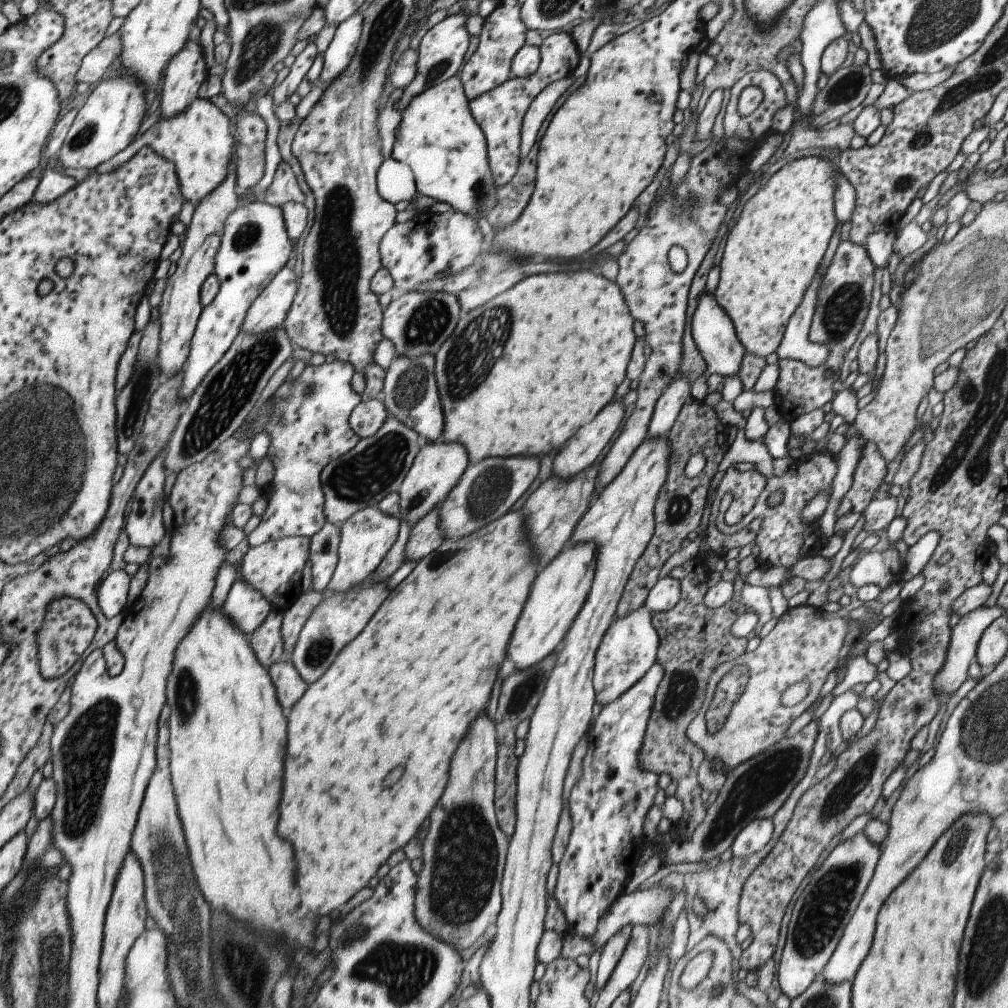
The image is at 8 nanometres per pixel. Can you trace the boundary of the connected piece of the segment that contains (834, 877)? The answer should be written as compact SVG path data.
M857 832L836 844L817 869L809 870L809 882L791 910L777 968L780 992L787 998L799 996L822 972L867 888L879 854L879 846L867 840L863 832Z

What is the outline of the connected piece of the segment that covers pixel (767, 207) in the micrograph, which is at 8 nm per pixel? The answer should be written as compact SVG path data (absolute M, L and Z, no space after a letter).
M813 155L801 157L785 163L762 182L762 188L744 203L738 220L725 240L719 265L719 281L713 294L719 308L731 320L735 334L746 352L764 359L777 350L785 325L801 304L807 285L811 284L829 238L838 224L834 215L833 194L835 176L839 175L835 160Z

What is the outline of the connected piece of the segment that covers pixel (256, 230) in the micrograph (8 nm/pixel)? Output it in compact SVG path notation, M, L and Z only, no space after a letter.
M256 201L247 205L238 205L225 224L219 242L219 250L213 258L213 274L219 280L219 290L215 298L202 307L190 342L189 354L182 366L179 398L187 402L193 390L197 388L203 375L225 354L231 342L241 330L247 308L268 282L285 267L291 252L280 207Z

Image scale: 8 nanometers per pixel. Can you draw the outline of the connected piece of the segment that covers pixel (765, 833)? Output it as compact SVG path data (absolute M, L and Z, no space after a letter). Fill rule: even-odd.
M772 818L753 819L740 830L731 842L732 856L739 858L757 852L773 834Z

